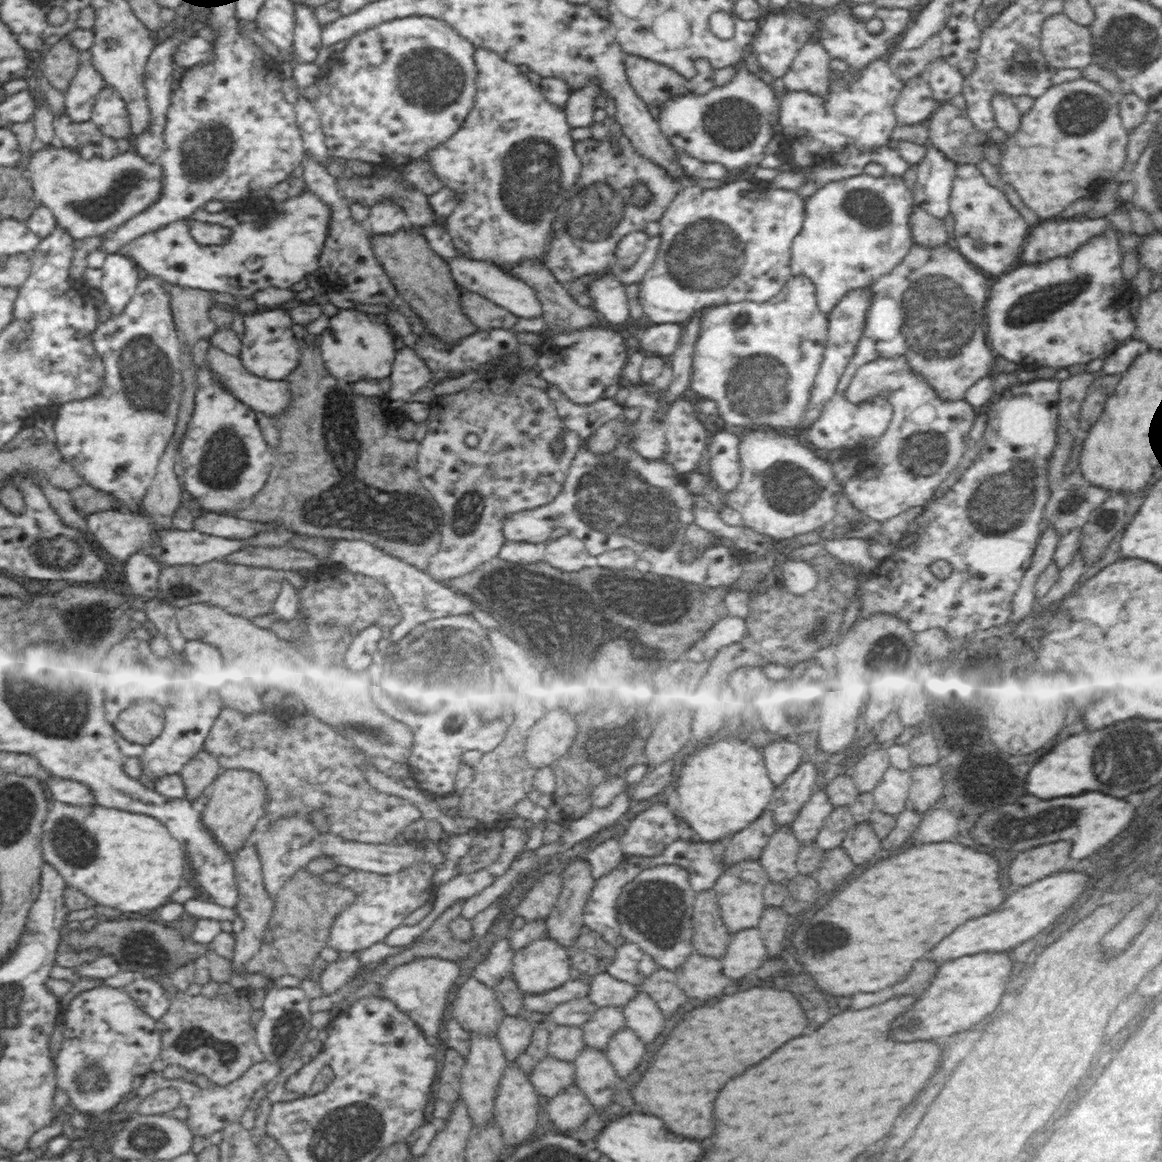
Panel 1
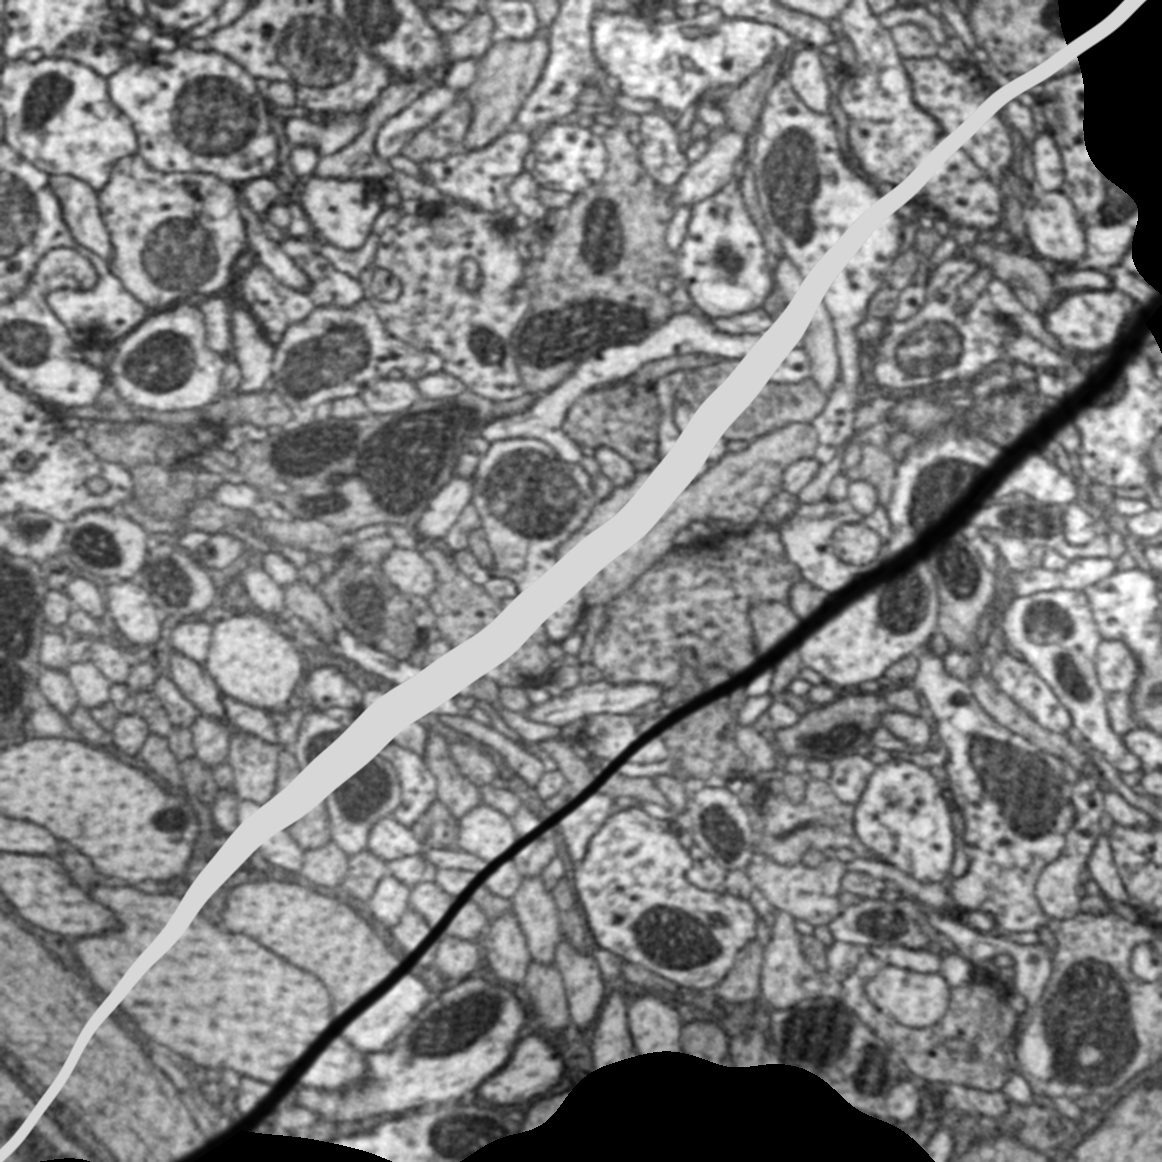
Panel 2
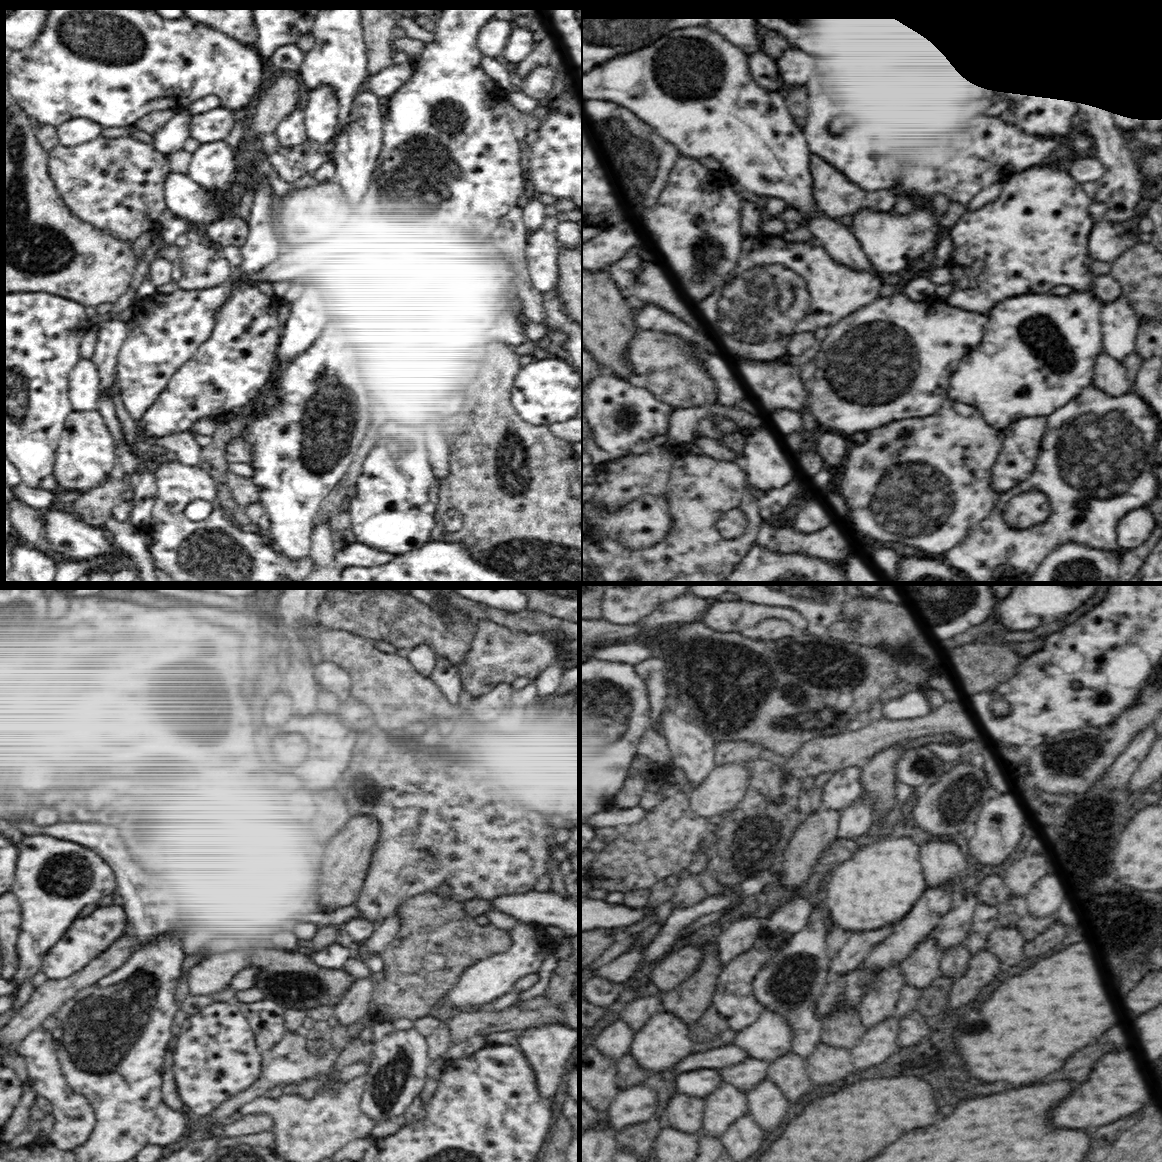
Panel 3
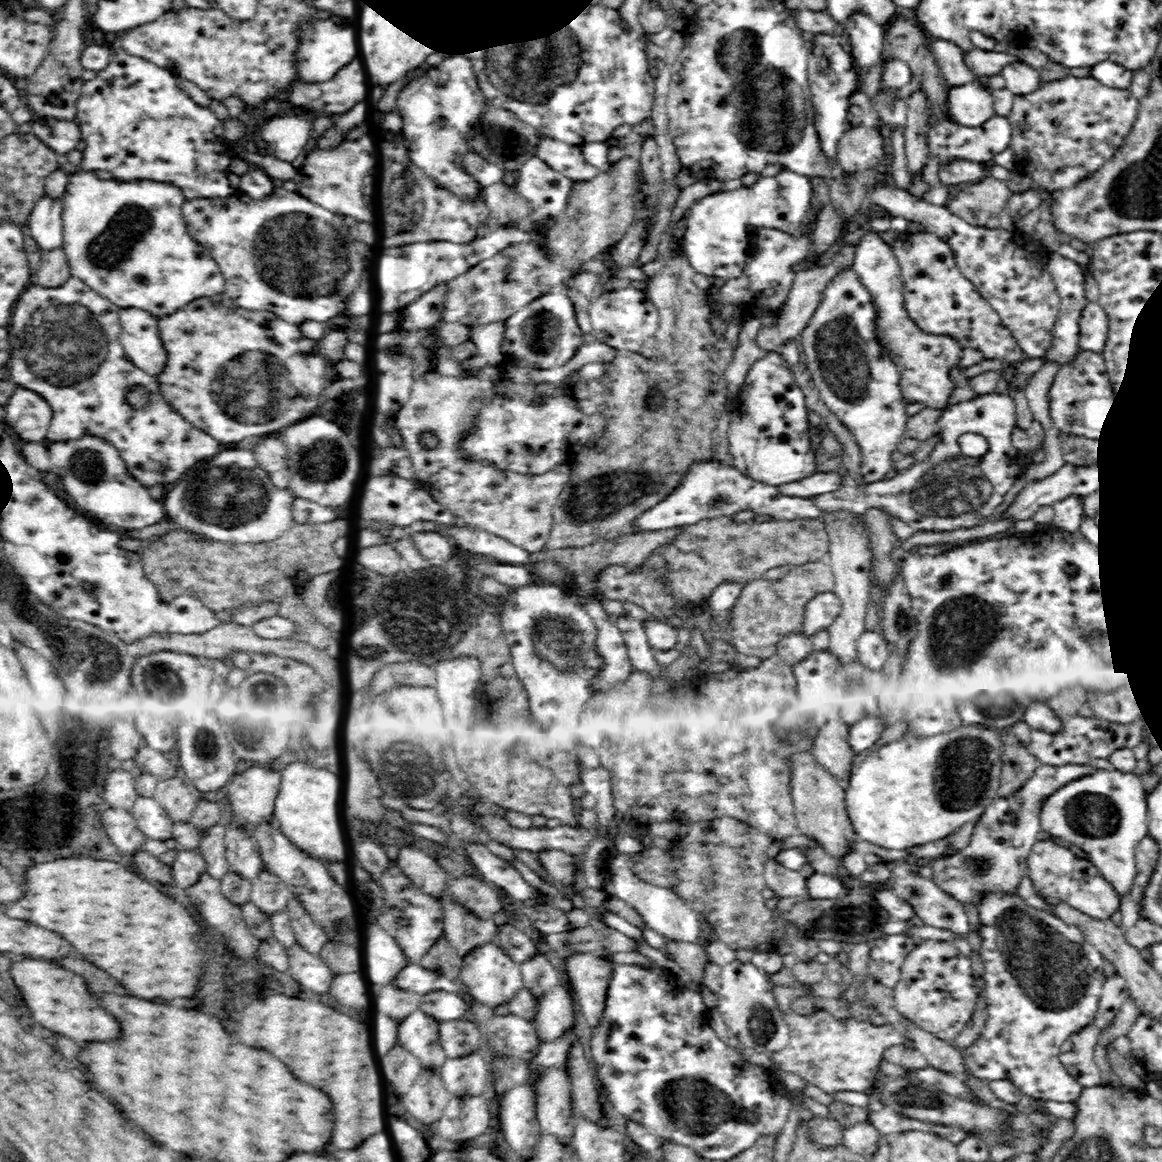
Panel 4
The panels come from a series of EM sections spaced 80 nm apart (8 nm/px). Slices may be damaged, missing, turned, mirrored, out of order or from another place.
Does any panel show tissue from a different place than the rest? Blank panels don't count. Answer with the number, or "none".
none

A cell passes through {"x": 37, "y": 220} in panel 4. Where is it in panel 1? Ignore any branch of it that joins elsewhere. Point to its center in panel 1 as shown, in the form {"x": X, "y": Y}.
{"x": 934, "y": 174}

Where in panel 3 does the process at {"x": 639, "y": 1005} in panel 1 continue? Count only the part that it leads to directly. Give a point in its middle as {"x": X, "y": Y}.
{"x": 767, "y": 1106}

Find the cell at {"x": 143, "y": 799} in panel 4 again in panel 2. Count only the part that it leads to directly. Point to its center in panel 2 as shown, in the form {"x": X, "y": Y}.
{"x": 92, "y": 686}

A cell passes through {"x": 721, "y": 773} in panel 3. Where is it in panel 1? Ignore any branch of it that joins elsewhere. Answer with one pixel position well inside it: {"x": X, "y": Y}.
{"x": 552, "y": 737}

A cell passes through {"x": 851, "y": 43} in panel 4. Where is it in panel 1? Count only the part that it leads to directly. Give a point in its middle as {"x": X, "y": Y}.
{"x": 109, "y": 115}

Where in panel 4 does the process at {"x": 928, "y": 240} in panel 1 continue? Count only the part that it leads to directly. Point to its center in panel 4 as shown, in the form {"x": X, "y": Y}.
{"x": 54, "y": 272}

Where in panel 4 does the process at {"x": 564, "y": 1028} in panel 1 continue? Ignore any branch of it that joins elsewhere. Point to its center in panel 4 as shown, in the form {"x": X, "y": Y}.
{"x": 460, "y": 1038}

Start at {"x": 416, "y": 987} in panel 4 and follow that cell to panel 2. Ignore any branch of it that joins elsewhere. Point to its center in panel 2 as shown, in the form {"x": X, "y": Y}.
{"x": 443, "y": 860}

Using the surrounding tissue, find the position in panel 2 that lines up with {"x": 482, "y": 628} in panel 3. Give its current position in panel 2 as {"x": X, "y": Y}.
{"x": 627, "y": 397}

